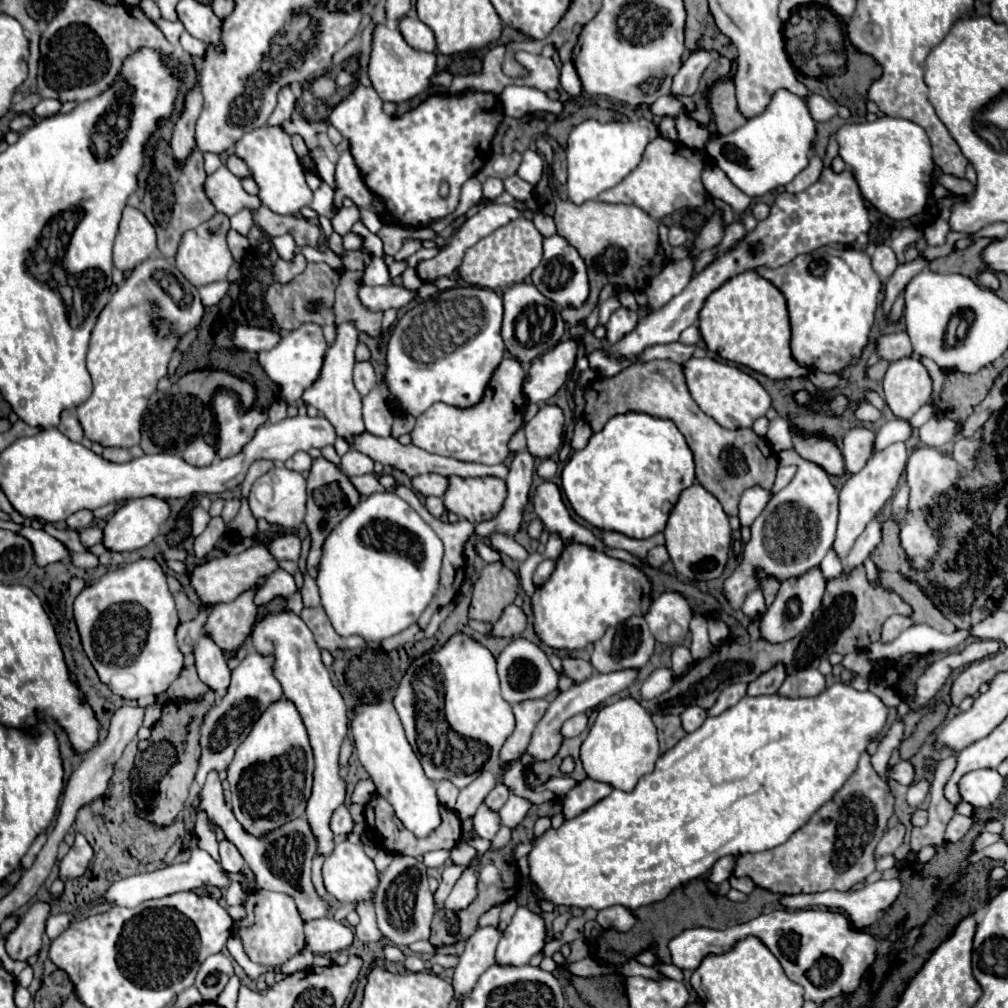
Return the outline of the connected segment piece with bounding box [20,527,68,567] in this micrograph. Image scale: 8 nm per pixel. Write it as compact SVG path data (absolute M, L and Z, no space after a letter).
M24 527L24 529L20 531L20 535L24 535L24 537L32 543L32 547L34 547L34 551L36 551L36 563L38 563L40 567L44 567L44 565L48 565L48 563L62 561L64 557L68 557L66 547L64 547L58 539L54 539L52 535L48 535L46 531L32 529L32 527Z

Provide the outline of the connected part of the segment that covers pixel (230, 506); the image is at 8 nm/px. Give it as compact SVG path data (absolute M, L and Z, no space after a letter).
M230 499L225 501L221 517L225 523L232 521L241 507L240 499Z

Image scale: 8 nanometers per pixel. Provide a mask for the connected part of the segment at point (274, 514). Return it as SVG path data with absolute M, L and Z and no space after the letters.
M286 467L272 469L254 481L248 503L256 519L262 517L268 523L282 525L284 529L294 529L302 525L304 513L306 513L306 479L300 473L290 471Z

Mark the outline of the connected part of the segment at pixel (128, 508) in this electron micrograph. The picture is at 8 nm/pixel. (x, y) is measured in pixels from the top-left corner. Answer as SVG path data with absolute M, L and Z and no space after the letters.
M130 499L126 501L104 525L102 529L102 543L106 549L116 551L116 553L124 553L124 551L136 551L144 545L148 545L152 539L158 537L160 527L164 525L164 521L170 515L170 507L164 499Z

